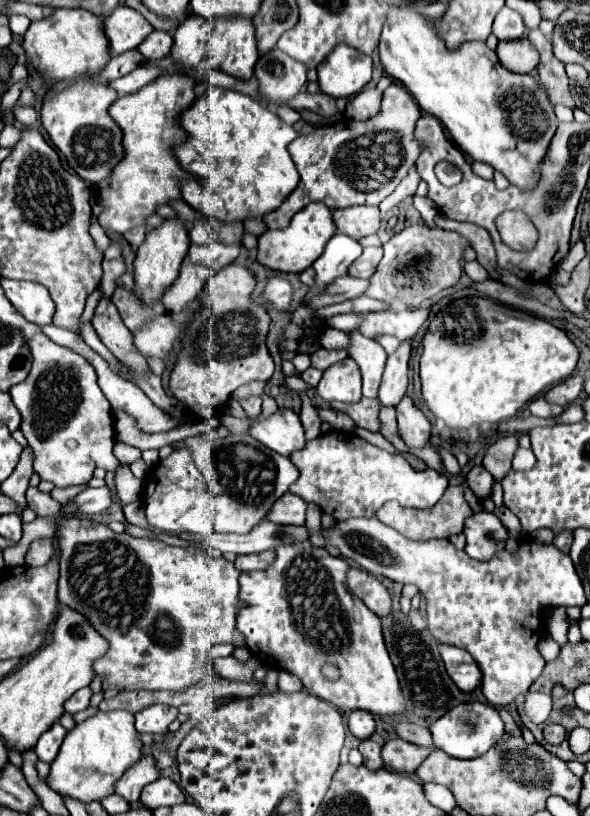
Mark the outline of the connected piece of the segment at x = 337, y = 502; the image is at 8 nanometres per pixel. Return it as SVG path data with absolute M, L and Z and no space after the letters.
M327 432L309 440L301 452L291 456L299 468L299 478L291 484L291 492L305 502L313 502L335 520L355 516L375 516L389 500L397 500L407 508L431 508L447 488L447 476L437 470L413 470L401 454L389 454L367 440L347 432Z

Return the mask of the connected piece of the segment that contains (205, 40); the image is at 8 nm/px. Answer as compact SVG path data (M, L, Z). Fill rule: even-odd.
M197 14L185 18L173 34L173 48L171 60L177 66L177 72L191 76L201 84L206 82L209 70L225 72L239 80L249 80L253 76L253 66L259 58L257 42L255 42L255 28L253 22L237 16L237 18L219 18L219 20L205 20Z

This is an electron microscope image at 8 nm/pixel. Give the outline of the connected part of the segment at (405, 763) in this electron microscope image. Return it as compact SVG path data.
M389 740L383 746L383 762L387 766L391 766L397 772L415 772L419 768L419 764L425 760L425 756L429 756L429 748L421 748L417 744L409 744L405 740Z

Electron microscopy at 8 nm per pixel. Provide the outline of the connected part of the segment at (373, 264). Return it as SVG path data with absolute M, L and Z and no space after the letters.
M365 248L361 258L357 258L351 268L349 268L349 274L355 276L355 278L369 278L373 276L379 260L383 256L383 248Z

